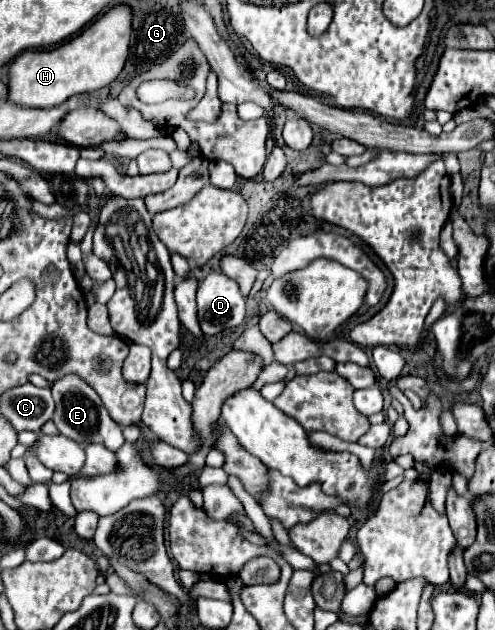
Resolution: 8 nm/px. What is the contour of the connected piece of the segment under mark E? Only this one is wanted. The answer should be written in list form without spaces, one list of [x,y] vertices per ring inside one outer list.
[[[67,375],[67,377],[63,377],[63,379],[59,379],[51,385],[51,393],[53,393],[53,399],[55,399],[53,421],[55,421],[61,435],[77,441],[79,445],[101,443],[111,451],[115,451],[123,445],[125,437],[121,433],[121,427],[109,417],[99,395],[83,379],[79,379],[77,375]]]

